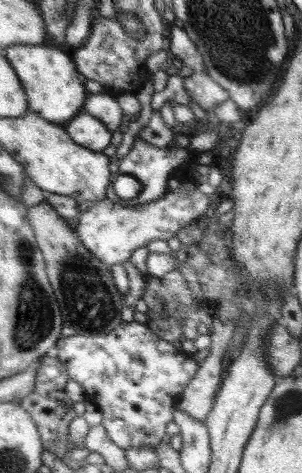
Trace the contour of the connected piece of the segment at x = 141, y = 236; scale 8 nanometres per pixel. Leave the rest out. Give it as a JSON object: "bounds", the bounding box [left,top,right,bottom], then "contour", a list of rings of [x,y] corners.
{"bounds":[73,186,214,267],"contour":[[[183,186],[175,191],[169,191],[158,201],[138,206],[118,205],[109,199],[96,202],[79,216],[78,223],[73,225],[76,235],[94,257],[100,259],[106,267],[123,264],[131,257],[137,248],[144,247],[152,240],[168,242],[176,236],[185,225],[211,212],[214,198],[204,195],[196,187],[192,193],[183,191]]]}

